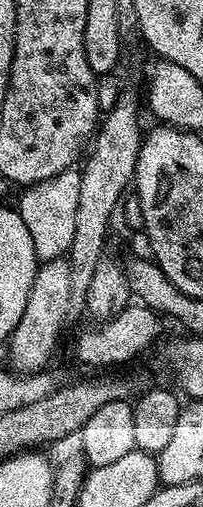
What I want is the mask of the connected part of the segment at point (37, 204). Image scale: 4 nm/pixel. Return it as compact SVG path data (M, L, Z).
M69 169L54 177L46 177L46 181L38 181L19 192L18 210L22 221L26 221L26 229L30 229L30 237L34 237L37 260L58 259L70 249L78 214L78 189L82 189L80 171Z

